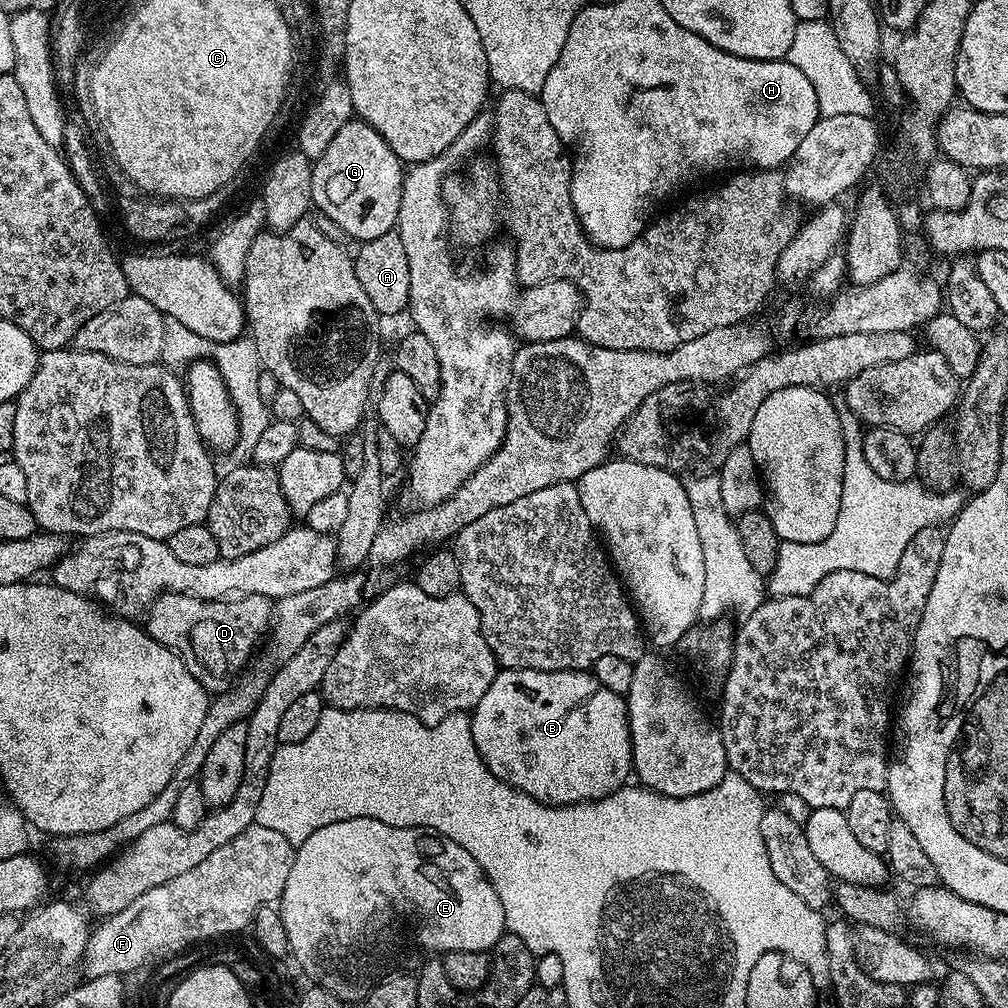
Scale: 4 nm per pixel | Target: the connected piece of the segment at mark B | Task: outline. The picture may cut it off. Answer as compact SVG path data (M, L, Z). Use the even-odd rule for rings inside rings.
M500 668L470 715L485 766L541 804L601 800L625 787L633 775L625 697L602 688L591 671Z

